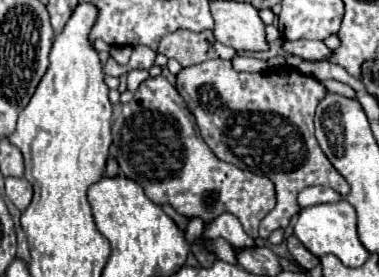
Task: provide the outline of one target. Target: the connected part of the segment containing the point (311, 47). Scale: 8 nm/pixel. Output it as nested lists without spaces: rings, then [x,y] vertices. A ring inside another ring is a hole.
[[[284,39],[282,41],[282,49],[286,53],[298,55],[302,59],[320,59],[320,61],[330,57],[330,53],[332,53],[322,41],[308,41],[308,39],[300,39],[300,41],[288,41],[288,39]]]

